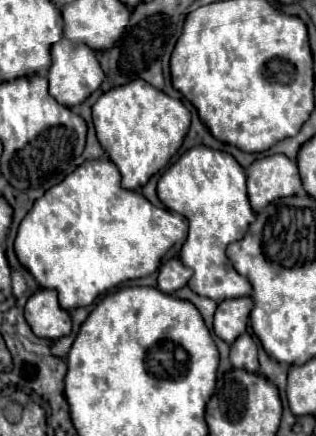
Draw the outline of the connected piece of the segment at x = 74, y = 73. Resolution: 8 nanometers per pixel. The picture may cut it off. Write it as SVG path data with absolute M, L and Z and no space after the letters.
M61 38L57 44L51 46L51 56L53 56L53 64L49 68L49 94L63 106L77 106L81 104L91 92L95 92L105 74L99 66L97 54L85 46L85 44L73 44L67 38Z

